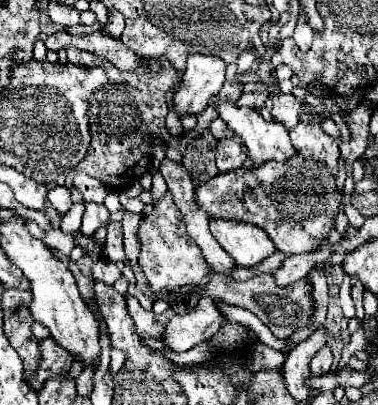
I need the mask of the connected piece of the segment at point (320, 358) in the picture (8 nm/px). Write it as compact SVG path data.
M322 346L310 362L312 374L328 374L332 370L332 352L328 346Z

